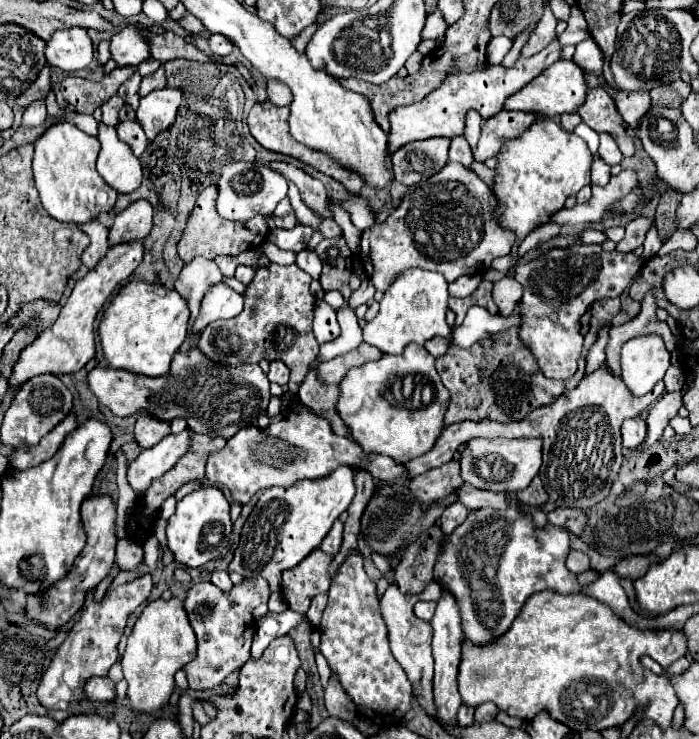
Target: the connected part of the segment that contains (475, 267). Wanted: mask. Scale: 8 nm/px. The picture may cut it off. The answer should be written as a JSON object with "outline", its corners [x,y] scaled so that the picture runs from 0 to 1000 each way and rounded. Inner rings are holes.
{"outline":[[[641,218],[641,223],[629,234],[587,253],[578,261],[572,277],[549,302],[538,302],[518,315],[515,348],[529,383],[538,388],[538,394],[549,396],[561,375],[572,364],[587,361],[632,369],[641,383],[652,380],[661,372],[687,372],[701,361],[704,350],[727,345],[732,329],[732,315],[721,315],[721,310],[710,307],[710,299],[704,299],[704,258],[698,256],[698,250],[690,242],[684,242],[675,231],[670,231],[664,223]]]}

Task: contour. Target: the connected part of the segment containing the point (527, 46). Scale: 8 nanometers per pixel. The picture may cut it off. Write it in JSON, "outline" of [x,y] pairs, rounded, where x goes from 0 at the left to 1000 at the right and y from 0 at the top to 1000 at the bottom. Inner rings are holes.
{"outline":[[[781,18],[773,26],[773,31],[767,34],[767,39],[758,45],[758,53],[750,58],[744,74],[747,77],[761,77],[767,74],[773,66],[778,66],[790,53],[795,50],[795,34],[790,31],[790,18]]]}

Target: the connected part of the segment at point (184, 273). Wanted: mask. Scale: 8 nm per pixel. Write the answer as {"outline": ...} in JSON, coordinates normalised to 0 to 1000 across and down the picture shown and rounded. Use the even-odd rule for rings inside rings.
{"outline":[[[278,348],[260,361],[255,378],[249,380],[249,391],[260,402],[266,402],[266,407],[272,410],[272,424],[278,429],[286,413],[286,402],[292,402],[292,391],[315,383],[318,378],[320,372],[306,353],[292,348]]]}

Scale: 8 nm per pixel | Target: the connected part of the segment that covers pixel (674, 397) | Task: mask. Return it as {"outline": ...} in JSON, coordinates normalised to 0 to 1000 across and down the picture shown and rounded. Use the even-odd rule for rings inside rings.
{"outline":[[[964,529],[964,532],[950,532],[927,556],[924,572],[927,572],[927,591],[921,597],[918,605],[933,605],[941,599],[941,594],[947,591],[950,578],[956,575],[956,570],[961,564],[970,562],[970,553],[976,551],[976,532]]]}

